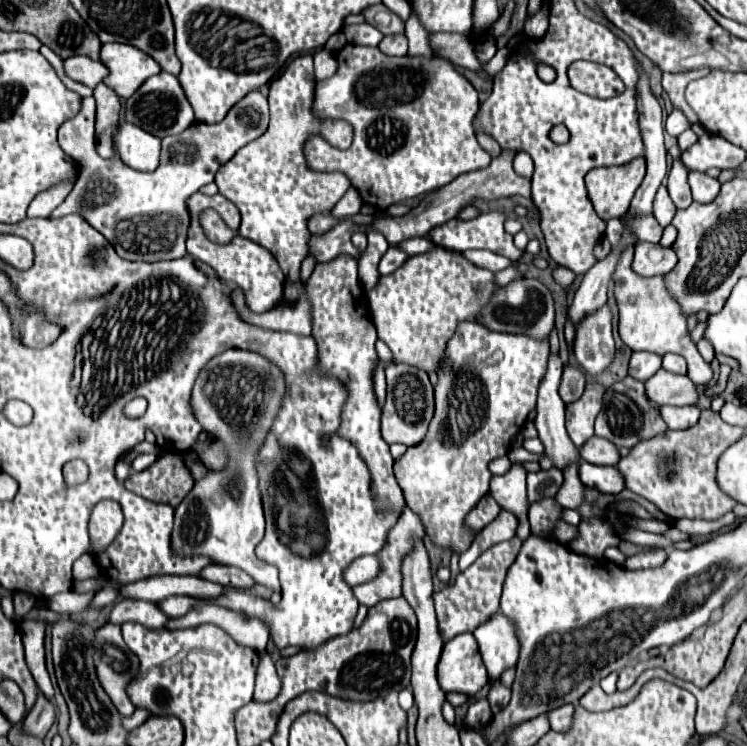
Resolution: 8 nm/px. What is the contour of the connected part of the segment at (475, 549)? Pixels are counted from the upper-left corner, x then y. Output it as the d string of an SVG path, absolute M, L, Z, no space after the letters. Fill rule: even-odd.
M501 510L501 514L489 526L485 526L477 534L477 538L471 544L471 548L465 554L461 554L461 558L459 558L459 570L463 572L487 548L499 544L501 540L511 540L517 534L517 526L519 526L519 518L513 516L513 512L509 512L509 510Z

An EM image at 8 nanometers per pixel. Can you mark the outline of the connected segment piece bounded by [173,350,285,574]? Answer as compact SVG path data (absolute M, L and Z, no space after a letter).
M227 350L199 372L191 392L193 416L201 422L203 430L209 430L227 446L231 460L221 472L209 470L175 508L173 550L177 554L207 556L211 564L237 566L247 574L277 574L275 566L261 562L253 552L265 532L255 454L279 412L283 394L281 370L253 352Z

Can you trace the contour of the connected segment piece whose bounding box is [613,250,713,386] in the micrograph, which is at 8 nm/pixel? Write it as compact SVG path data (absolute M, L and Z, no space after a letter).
M625 250L625 254L621 254L621 262L617 262L617 270L613 272L613 282L615 282L613 292L619 308L619 336L623 344L627 344L631 350L647 350L659 356L675 352L687 360L687 368L689 368L687 376L697 386L707 386L707 382L713 376L711 366L701 358L697 346L691 342L687 330L687 316L683 316L677 302L667 292L663 276L641 278L631 270L631 260L633 260L633 250Z

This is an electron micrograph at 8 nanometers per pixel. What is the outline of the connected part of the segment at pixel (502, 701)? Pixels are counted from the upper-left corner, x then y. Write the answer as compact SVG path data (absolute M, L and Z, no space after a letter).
M501 680L491 682L489 684L489 694L487 694L489 702L491 702L491 710L497 714L501 708L507 706L509 698L511 698L511 688L507 688Z

